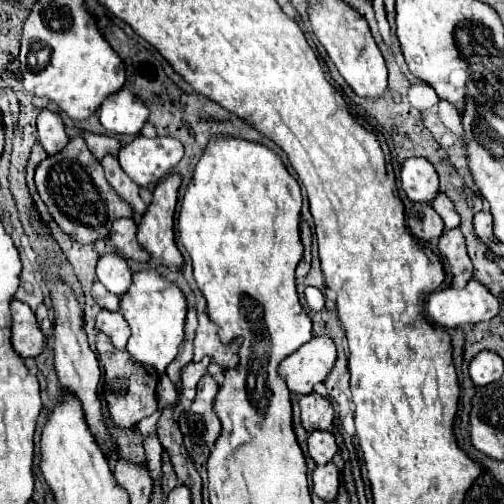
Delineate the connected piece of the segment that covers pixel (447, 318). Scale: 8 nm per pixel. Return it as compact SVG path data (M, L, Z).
M470 279L462 289L438 289L428 299L428 315L442 327L490 321L498 315L498 299L478 281Z

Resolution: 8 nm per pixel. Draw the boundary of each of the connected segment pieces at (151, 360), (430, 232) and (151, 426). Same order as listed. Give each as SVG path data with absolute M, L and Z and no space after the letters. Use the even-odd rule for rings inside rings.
M140 271L134 273L132 285L122 295L120 311L132 327L132 335L126 345L126 351L130 353L132 361L146 363L158 373L166 373L166 367L178 355L178 347L184 339L186 299L182 291L174 283L162 279L156 271Z
M414 203L408 213L408 227L420 241L432 241L442 235L442 217L428 203Z
M152 413L150 417L144 417L144 419L136 425L142 441L144 441L146 437L150 437L150 435L156 435L156 421L158 421L158 413Z

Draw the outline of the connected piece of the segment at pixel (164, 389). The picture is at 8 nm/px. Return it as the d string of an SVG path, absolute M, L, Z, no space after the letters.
M162 375L160 377L160 383L158 383L158 407L162 409L162 405L176 405L176 389L172 385L172 381L168 379L168 375Z

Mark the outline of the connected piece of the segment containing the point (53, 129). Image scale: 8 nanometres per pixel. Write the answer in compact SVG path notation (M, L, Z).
M44 109L38 115L38 141L48 155L56 155L66 147L68 135L64 131L64 123L58 113Z

